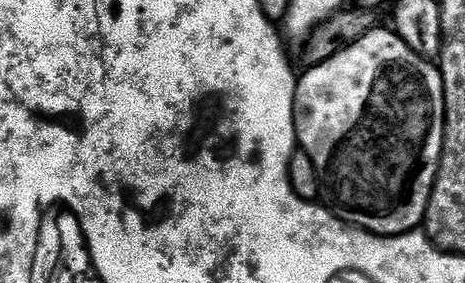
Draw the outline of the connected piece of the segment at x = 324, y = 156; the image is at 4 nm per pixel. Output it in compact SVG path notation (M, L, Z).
M370 28L356 41L338 48L332 57L328 57L321 65L314 65L300 74L295 91L295 103L293 104L292 132L297 135L297 143L300 152L309 158L309 162L317 172L316 184L325 192L324 204L329 212L334 213L340 221L346 225L352 225L355 229L377 234L378 237L399 237L409 235L412 229L422 224L425 212L429 206L429 196L433 190L433 184L437 178L437 168L441 162L441 142L445 140L445 126L437 123L433 129L433 105L425 94L423 86L417 82L417 69L413 64L419 61L418 54L401 37L397 36L392 28Z

